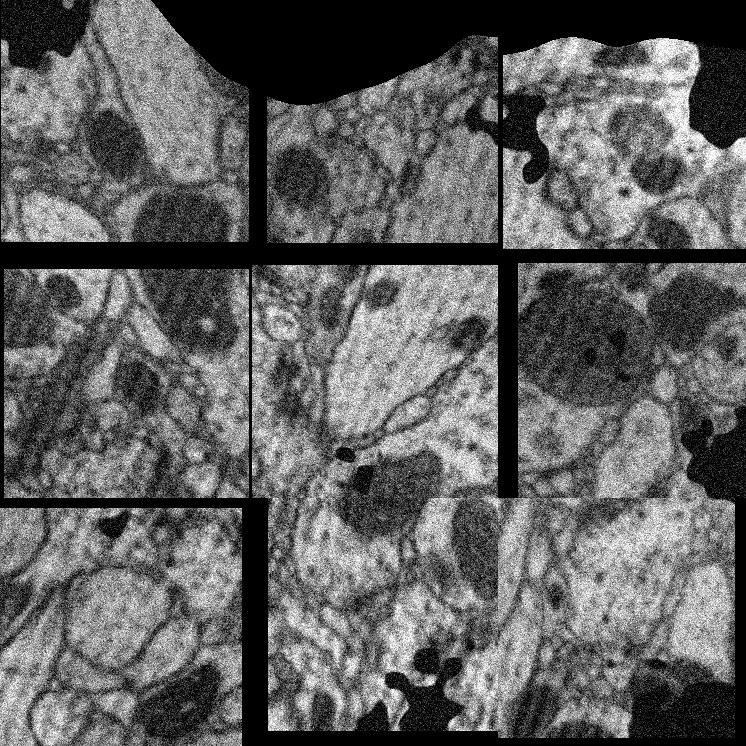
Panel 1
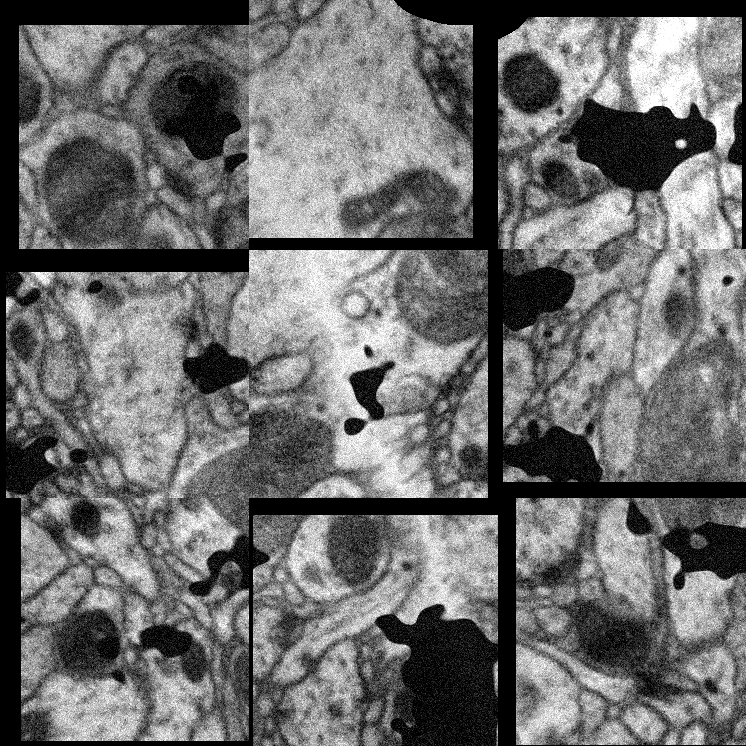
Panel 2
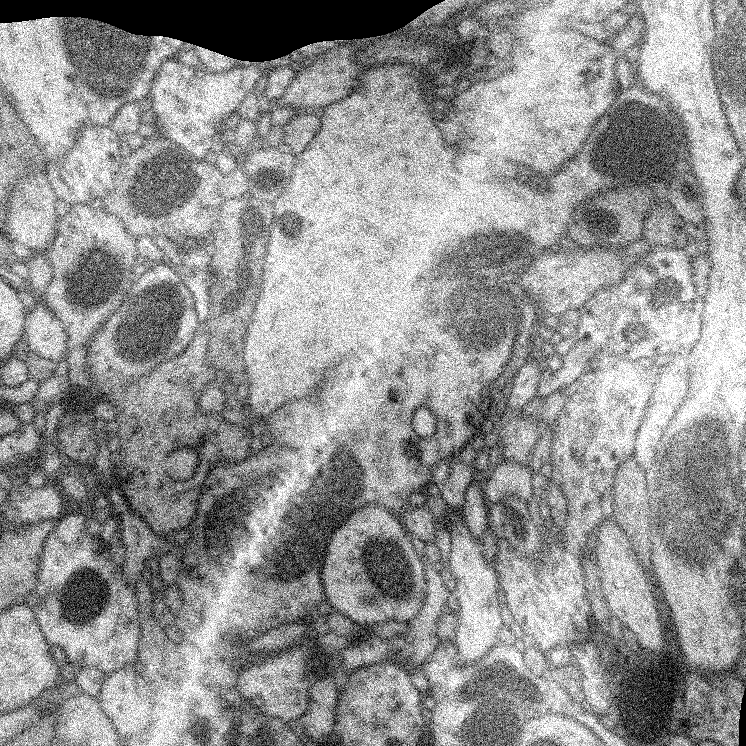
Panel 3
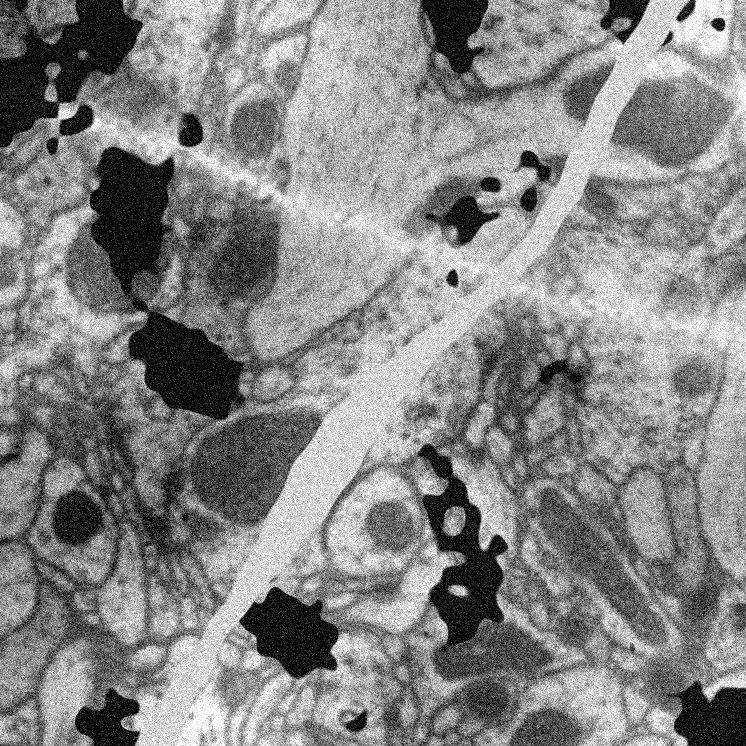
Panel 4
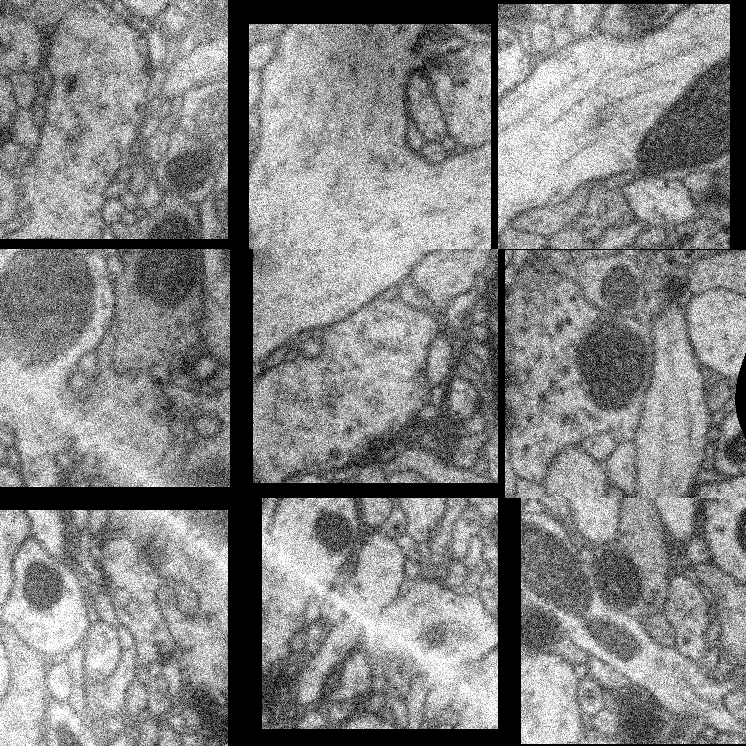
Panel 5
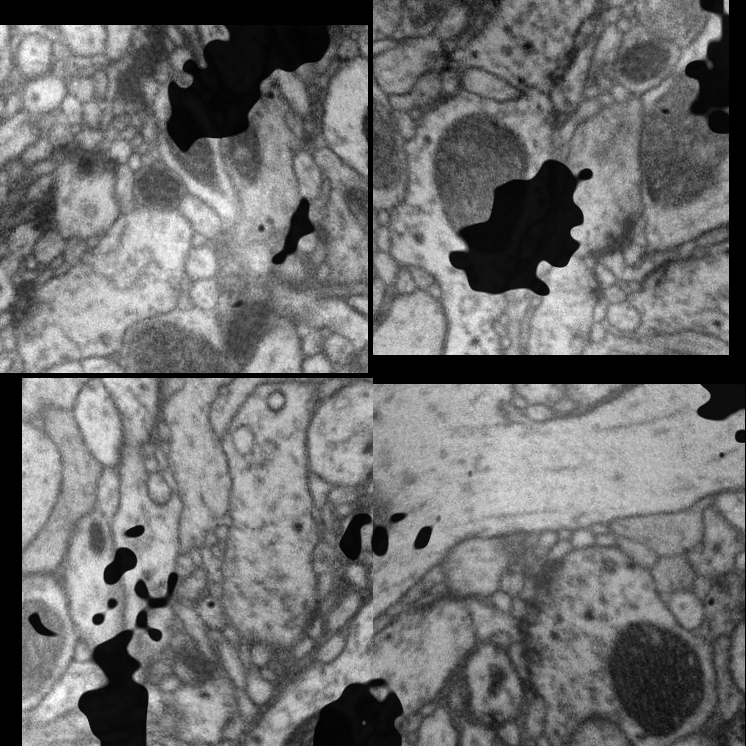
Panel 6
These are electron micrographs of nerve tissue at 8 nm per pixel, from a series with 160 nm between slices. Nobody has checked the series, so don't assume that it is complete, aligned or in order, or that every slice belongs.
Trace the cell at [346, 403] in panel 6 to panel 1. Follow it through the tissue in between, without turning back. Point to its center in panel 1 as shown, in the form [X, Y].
[464, 545]

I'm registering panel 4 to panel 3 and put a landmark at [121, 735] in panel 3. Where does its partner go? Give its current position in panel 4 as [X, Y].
[115, 653]

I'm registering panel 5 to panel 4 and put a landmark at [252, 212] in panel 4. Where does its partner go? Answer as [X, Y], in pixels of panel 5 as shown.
[171, 227]

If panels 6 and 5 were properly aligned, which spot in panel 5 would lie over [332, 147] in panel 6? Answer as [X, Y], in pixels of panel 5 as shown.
[700, 558]

